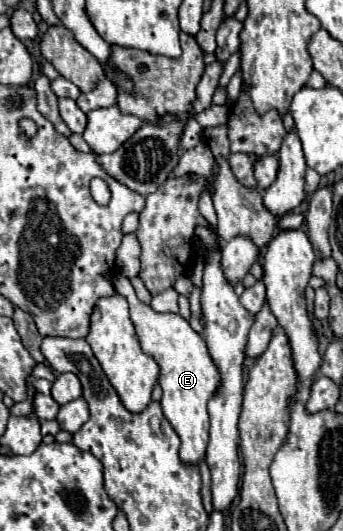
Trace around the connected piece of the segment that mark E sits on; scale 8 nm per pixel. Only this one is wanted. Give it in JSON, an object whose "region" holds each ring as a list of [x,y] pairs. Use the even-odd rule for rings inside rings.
{"region":[[[113,274],[111,276],[113,288],[123,294],[129,300],[131,308],[131,320],[137,328],[137,336],[141,342],[141,348],[155,358],[159,364],[159,384],[163,388],[163,414],[171,422],[173,430],[181,438],[181,450],[179,456],[183,464],[199,466],[201,460],[205,458],[207,450],[207,428],[209,428],[209,418],[207,418],[207,402],[217,394],[221,386],[221,372],[217,370],[213,358],[209,356],[205,340],[189,326],[187,320],[183,320],[179,314],[157,314],[149,306],[141,304],[135,298],[135,290],[129,284],[129,280],[123,274]]]}

